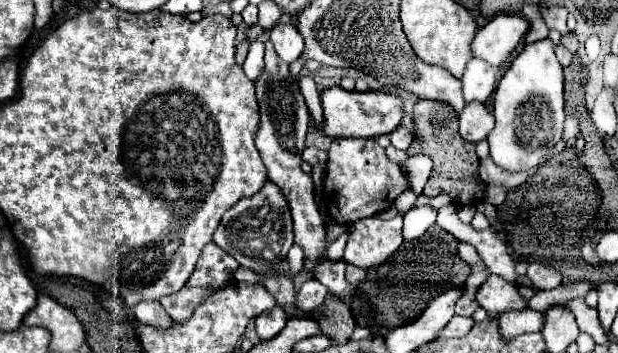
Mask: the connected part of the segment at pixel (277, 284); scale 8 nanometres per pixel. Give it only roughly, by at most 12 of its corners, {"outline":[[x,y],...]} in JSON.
{"outline":[[266,182],[222,216],[218,244],[288,316],[296,292],[286,254],[292,216]]}

